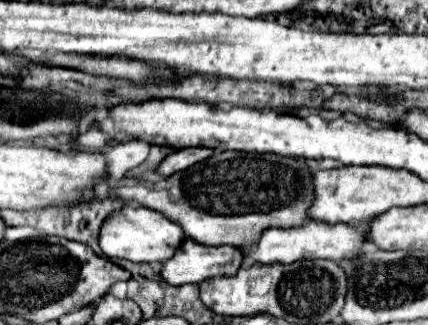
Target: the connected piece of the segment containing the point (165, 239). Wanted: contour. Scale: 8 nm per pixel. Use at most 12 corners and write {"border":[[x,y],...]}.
{"border":[[150,208],[116,210],[98,244],[108,258],[164,262],[186,240]]}

